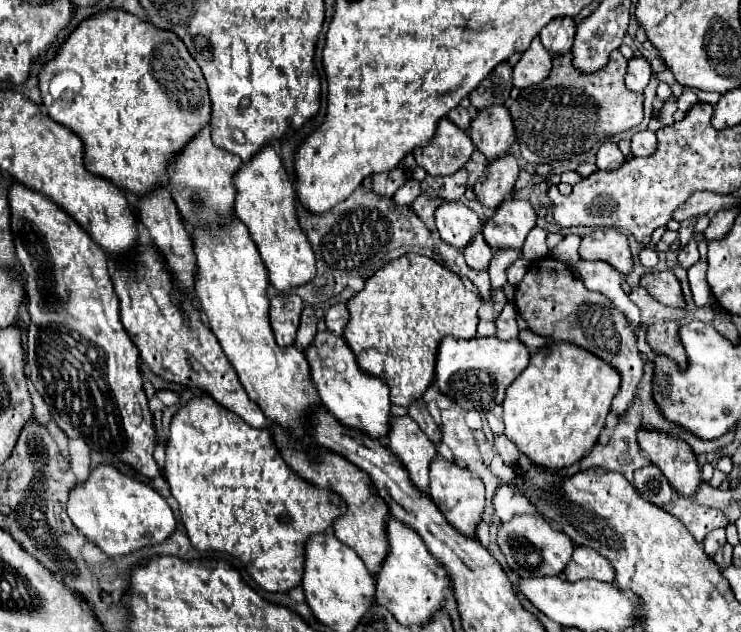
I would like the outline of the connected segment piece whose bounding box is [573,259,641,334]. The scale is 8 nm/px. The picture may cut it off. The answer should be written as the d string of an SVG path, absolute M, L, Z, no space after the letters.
M580 259L573 267L573 272L586 288L607 296L615 304L615 308L629 320L633 332L639 334L641 312L629 300L629 296L621 290L621 274L613 266L607 266L607 262L591 262Z

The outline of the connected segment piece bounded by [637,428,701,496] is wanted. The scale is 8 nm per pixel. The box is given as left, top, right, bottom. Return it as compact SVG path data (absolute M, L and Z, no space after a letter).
M639 428L637 440L641 450L649 454L651 464L663 470L673 490L683 496L693 496L699 488L699 466L693 450L679 436L671 436L659 430Z

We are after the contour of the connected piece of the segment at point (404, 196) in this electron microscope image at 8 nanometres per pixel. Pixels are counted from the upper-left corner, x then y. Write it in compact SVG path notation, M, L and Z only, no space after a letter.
M407 180L393 196L395 202L399 204L413 204L413 200L423 192L423 184L417 180Z

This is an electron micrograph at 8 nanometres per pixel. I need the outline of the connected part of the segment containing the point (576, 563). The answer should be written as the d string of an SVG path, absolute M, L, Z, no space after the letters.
M575 546L573 558L565 570L565 578L569 582L577 582L585 578L613 582L615 570L603 556L599 556L597 550L591 550L589 546Z

